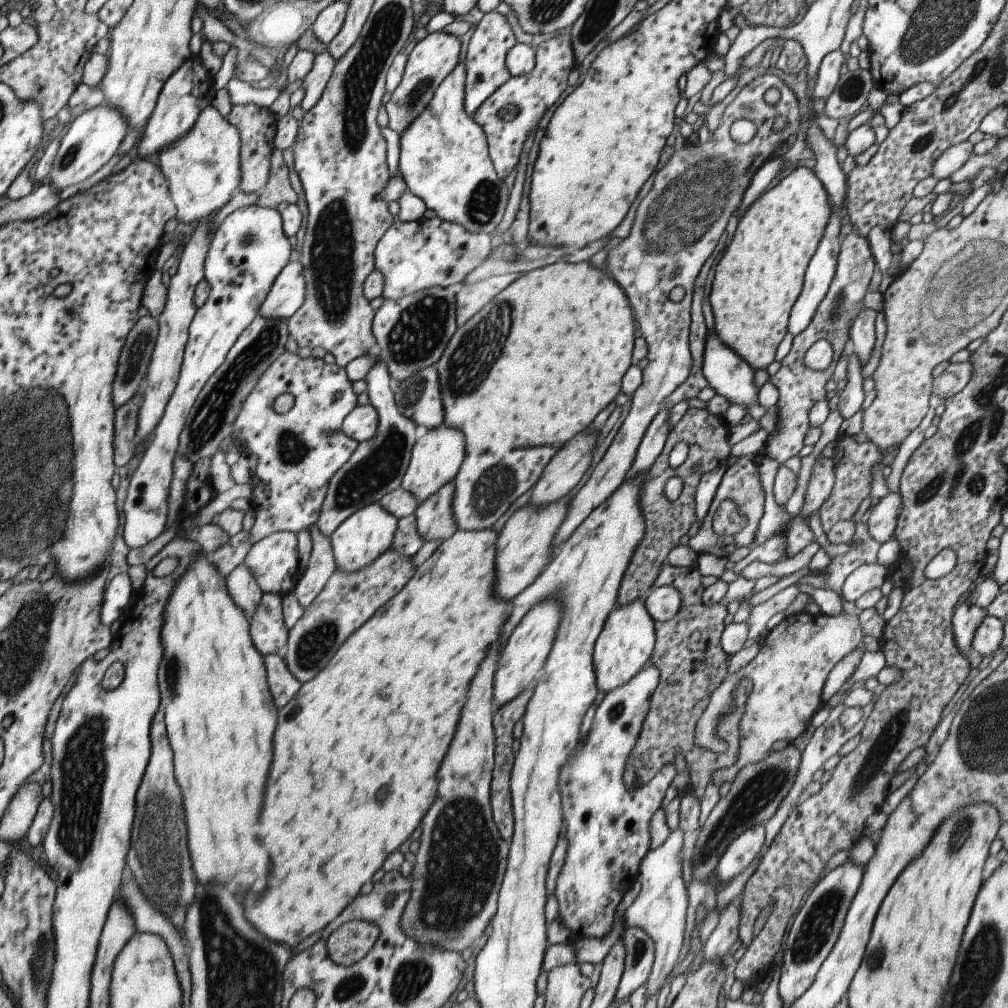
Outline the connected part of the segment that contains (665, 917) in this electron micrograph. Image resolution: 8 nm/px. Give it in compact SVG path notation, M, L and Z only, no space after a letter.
M677 828L670 831L659 848L645 853L639 862L636 876L640 881L640 890L631 906L623 912L623 928L640 928L653 940L653 966L645 980L644 998L654 995L663 986L679 959L688 900L685 882L681 878L682 848L683 833Z

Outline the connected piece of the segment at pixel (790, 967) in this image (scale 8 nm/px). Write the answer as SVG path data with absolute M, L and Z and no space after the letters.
M849 860L843 861L842 864L827 872L813 886L802 905L797 908L796 917L789 932L787 932L787 938L785 938L785 948L777 984L778 994L785 1007L793 1004L811 986L821 962L825 960L831 947L834 946L851 899L859 888L863 869L864 866L857 866Z

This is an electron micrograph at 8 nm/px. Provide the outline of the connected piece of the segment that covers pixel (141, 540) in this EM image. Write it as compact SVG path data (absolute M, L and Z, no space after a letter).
M257 205L244 206L230 212L221 224L215 228L210 243L209 250L205 254L204 260L204 280L209 284L209 294L203 303L196 309L193 318L188 326L187 342L183 351L181 366L176 380L175 388L167 400L164 412L148 438L148 444L143 451L143 456L137 468L130 474L127 486L127 494L123 502L123 528L121 528L121 538L129 549L142 547L158 537L165 529L165 518L168 508L168 488L173 472L172 462L175 456L178 438L186 414L191 410L195 402L195 397L207 379L218 366L223 362L225 354L231 345L237 340L242 330L255 318L259 304L263 302L267 290L275 280L279 271L289 262L289 251L292 249L292 239L288 238L282 231L282 220L276 209L261 207Z

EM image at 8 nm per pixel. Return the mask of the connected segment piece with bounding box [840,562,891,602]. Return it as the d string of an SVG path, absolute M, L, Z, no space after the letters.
M873 562L873 564L863 563L845 578L840 588L840 598L847 602L854 602L864 592L879 589L890 574L891 568L885 568L877 562Z

